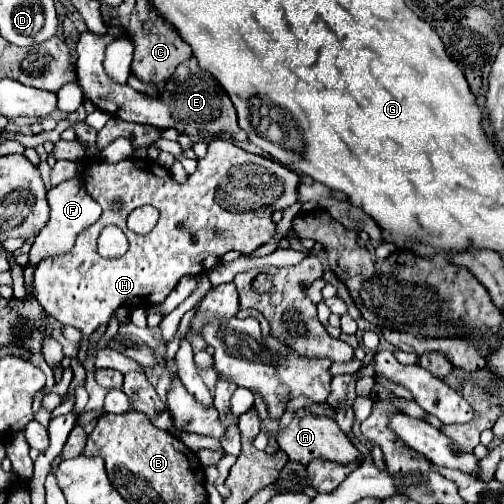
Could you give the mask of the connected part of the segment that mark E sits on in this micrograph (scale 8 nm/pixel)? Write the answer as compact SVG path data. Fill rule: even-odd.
M81 32L79 40L77 40L77 80L81 90L87 94L87 98L103 112L115 116L119 110L119 116L125 116L127 112L131 112L133 122L137 124L151 124L157 128L175 128L181 134L199 134L201 138L209 140L209 138L223 138L223 140L233 140L233 142L241 142L247 140L247 134L239 128L237 124L237 114L235 114L235 106L231 104L231 100L227 100L227 94L223 92L223 88L215 82L215 78L211 78L211 74L203 72L197 66L195 58L185 60L175 74L169 78L169 82L165 84L163 94L159 94L159 98L147 98L145 94L133 90L131 86L119 86L113 80L109 80L109 76L103 72L103 58L105 58L105 46L111 42L111 36L97 36L93 32Z

